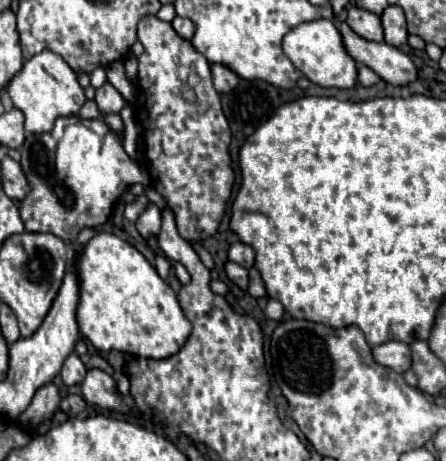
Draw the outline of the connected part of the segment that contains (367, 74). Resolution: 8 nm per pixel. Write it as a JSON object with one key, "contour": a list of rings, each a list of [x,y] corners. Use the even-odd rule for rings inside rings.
{"contour":[[[362,65],[359,66],[359,82],[361,82],[361,86],[369,88],[369,86],[373,86],[373,84],[379,82],[379,76],[369,66]]]}

